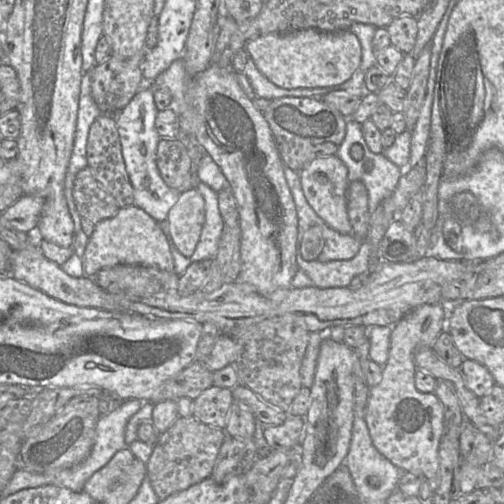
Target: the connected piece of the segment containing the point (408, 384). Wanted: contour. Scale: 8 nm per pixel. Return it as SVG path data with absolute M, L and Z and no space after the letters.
M425 304L407 315L392 326L389 356L382 367L382 379L376 386L370 387L365 411L365 421L374 447L392 464L404 472L421 475L426 479L433 493L439 474L439 444L445 432L444 410L435 393L419 392L415 386L417 367L414 353L420 347L431 347L441 332L446 329L447 309L442 304Z

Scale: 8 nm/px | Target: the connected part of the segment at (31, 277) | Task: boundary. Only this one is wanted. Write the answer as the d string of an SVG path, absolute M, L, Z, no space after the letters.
M28 246L27 249L13 251L10 259L9 274L18 281L24 282L67 304L93 307L112 312L125 312L113 296L100 288L93 278L68 275L60 265L47 259L38 246Z

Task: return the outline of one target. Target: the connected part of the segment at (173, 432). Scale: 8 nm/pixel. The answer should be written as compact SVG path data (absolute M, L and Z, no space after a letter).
M193 416L178 417L153 445L146 475L160 501L211 476L220 447L226 438L223 429L211 427Z

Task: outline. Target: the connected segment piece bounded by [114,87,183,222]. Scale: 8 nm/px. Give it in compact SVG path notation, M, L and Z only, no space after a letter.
M142 87L131 101L114 116L125 167L134 190L134 205L143 209L157 222L160 222L167 220L170 209L183 192L167 186L157 167L156 150L161 138L155 127L157 112L153 89Z

